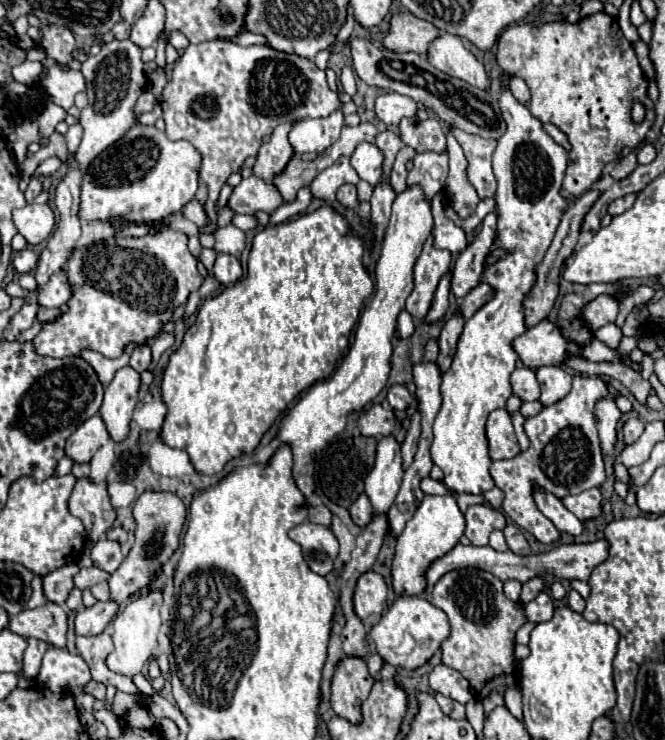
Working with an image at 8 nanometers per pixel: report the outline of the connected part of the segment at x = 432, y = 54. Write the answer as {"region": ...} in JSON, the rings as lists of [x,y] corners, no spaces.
{"region":[[[442,34],[440,38],[436,38],[430,44],[426,58],[434,68],[442,70],[448,76],[454,76],[454,78],[460,78],[460,80],[472,84],[474,88],[488,90],[488,86],[490,86],[484,66],[474,58],[474,54],[470,50],[464,48],[464,44],[458,36]]]}

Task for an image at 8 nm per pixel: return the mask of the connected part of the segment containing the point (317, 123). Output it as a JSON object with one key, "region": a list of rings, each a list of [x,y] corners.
{"region":[[[338,108],[336,112],[332,112],[332,116],[296,122],[288,138],[296,154],[304,154],[304,152],[322,154],[340,138],[342,128],[344,128],[344,114]]]}

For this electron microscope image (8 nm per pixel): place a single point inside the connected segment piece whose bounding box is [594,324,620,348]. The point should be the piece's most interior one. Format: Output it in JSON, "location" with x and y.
{"location":[606,333]}

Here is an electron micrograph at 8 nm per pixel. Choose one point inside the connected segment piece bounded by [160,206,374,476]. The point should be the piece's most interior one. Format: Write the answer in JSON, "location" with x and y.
{"location":[264,340]}

